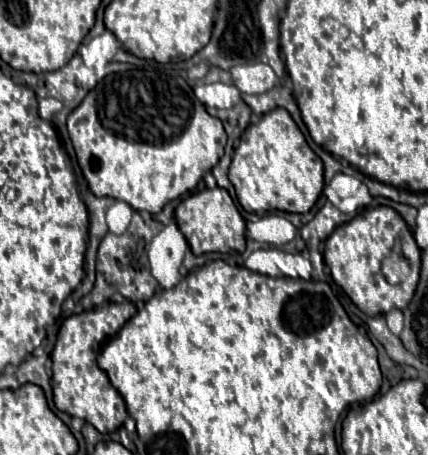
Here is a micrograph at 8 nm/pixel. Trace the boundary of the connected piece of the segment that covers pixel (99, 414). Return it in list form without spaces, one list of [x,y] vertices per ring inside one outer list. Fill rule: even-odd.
[[[106,302],[86,312],[74,314],[62,322],[51,353],[51,384],[56,406],[70,416],[78,416],[90,422],[102,434],[118,430],[128,418],[128,412],[122,396],[112,388],[106,372],[97,365],[97,353],[100,346],[110,336],[115,336],[136,311],[131,302]]]

